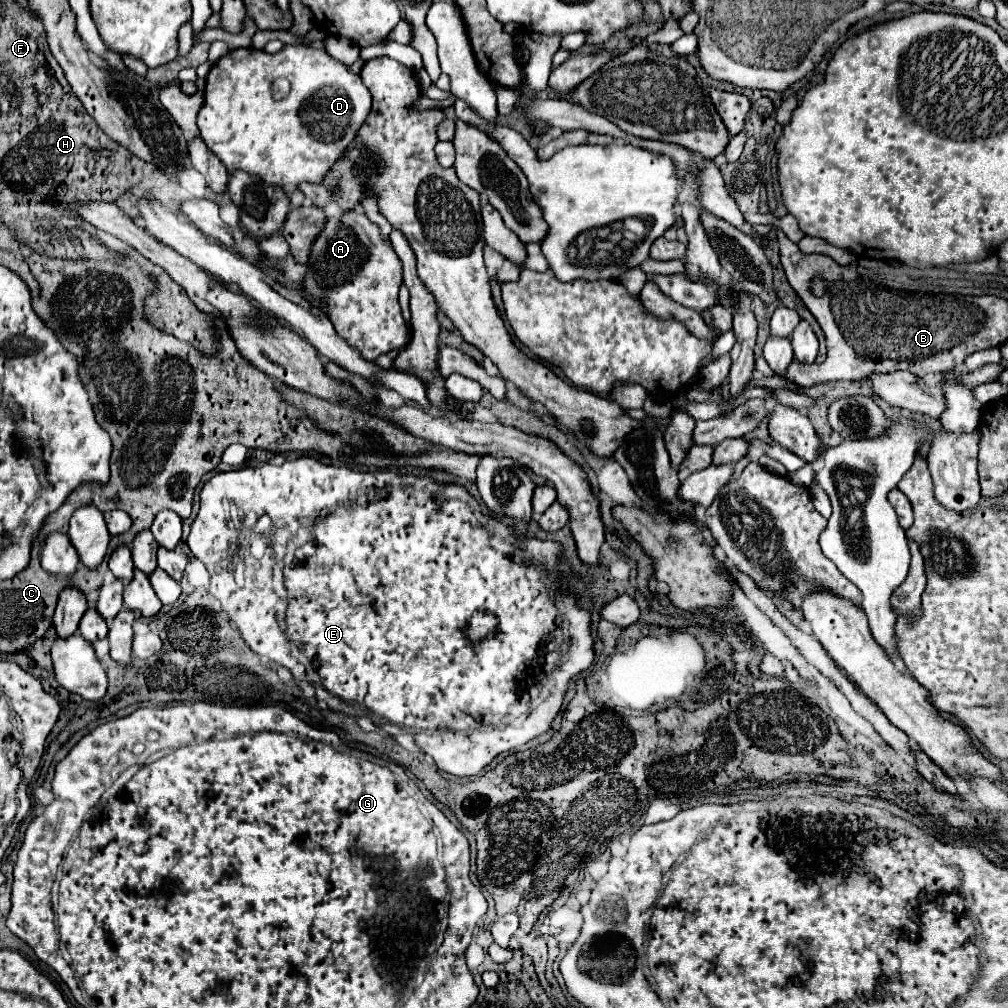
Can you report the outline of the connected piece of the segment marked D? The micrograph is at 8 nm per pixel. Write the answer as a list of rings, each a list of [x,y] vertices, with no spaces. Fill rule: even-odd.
[[[287,45],[275,55],[257,49],[233,49],[211,67],[205,81],[205,103],[197,115],[197,127],[205,145],[227,167],[229,175],[241,169],[283,189],[297,187],[305,181],[319,185],[333,163],[345,157],[347,147],[355,141],[359,125],[363,125],[371,111],[371,95],[359,75],[353,75],[347,65],[325,51],[303,45]],[[275,79],[289,81],[289,93],[281,99],[275,99],[271,93]]]

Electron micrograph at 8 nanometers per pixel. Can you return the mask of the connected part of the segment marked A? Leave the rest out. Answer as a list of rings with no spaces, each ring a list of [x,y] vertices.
[[[357,207],[343,211],[339,217],[327,217],[323,233],[315,237],[315,245],[311,247],[309,261],[305,263],[307,273],[303,277],[303,289],[307,289],[307,293],[315,293],[315,297],[327,297],[327,301],[331,301],[331,313],[327,313],[329,321],[335,325],[339,337],[351,343],[353,349],[359,349],[365,361],[375,361],[379,355],[389,351],[401,351],[407,347],[407,341],[411,341],[411,329],[403,321],[397,301],[397,293],[403,283],[403,263],[389,241],[381,237],[375,241],[369,235],[373,227],[375,225],[365,217],[365,213],[359,213]]]

